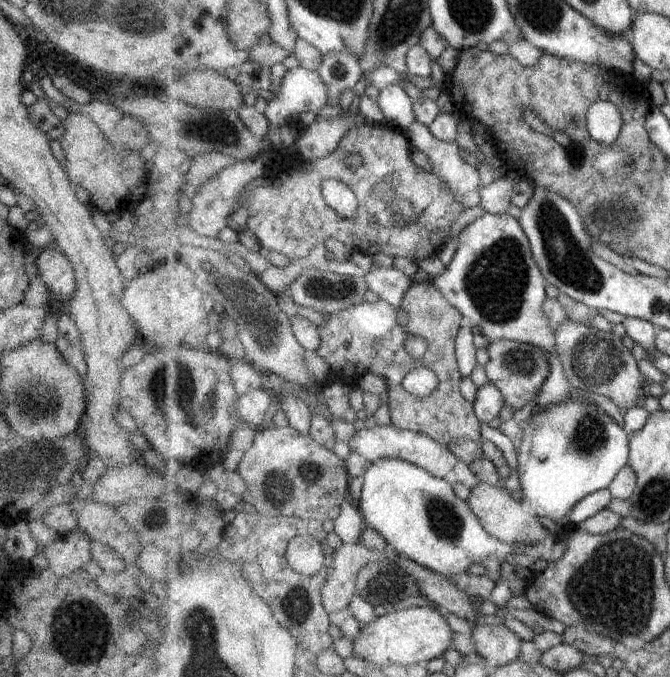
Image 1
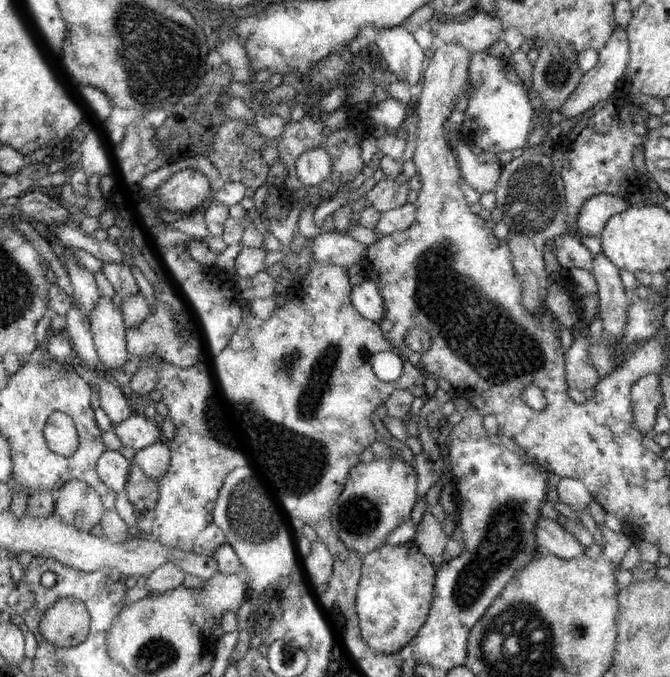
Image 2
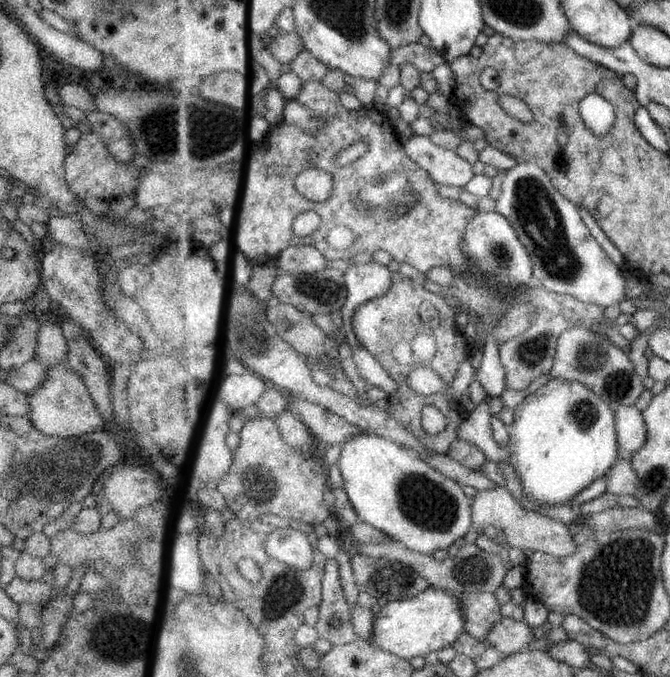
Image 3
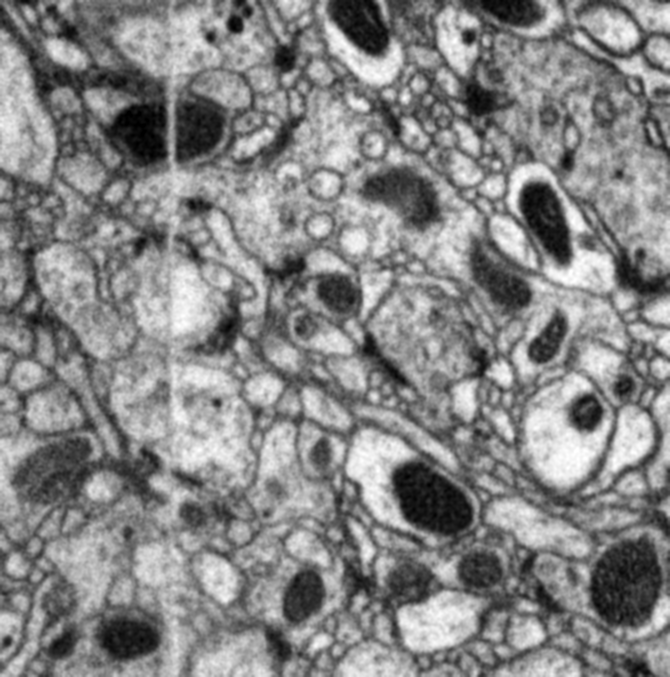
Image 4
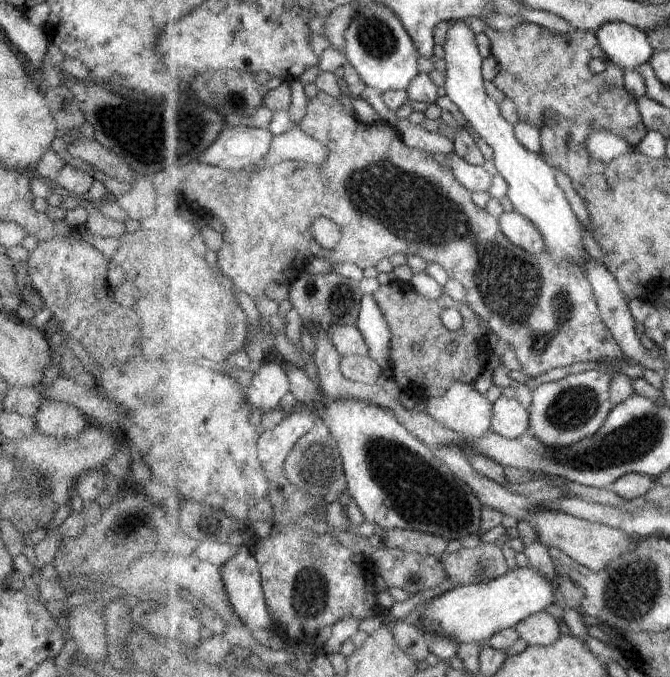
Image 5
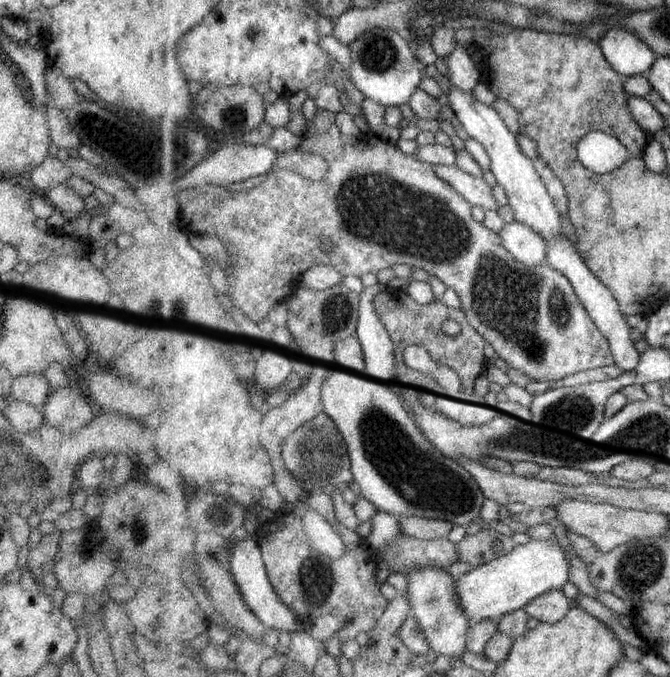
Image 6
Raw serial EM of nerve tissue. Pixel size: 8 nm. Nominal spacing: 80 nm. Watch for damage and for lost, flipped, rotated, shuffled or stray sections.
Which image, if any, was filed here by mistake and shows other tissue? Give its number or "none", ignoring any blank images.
2

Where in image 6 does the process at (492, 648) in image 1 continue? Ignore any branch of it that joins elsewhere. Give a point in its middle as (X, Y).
(552, 607)

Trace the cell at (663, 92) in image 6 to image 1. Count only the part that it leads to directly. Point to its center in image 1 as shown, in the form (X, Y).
(661, 43)

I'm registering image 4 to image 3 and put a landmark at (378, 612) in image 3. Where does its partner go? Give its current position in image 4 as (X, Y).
(390, 614)

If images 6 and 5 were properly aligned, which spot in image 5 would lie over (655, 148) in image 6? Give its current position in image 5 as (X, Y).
(657, 139)

